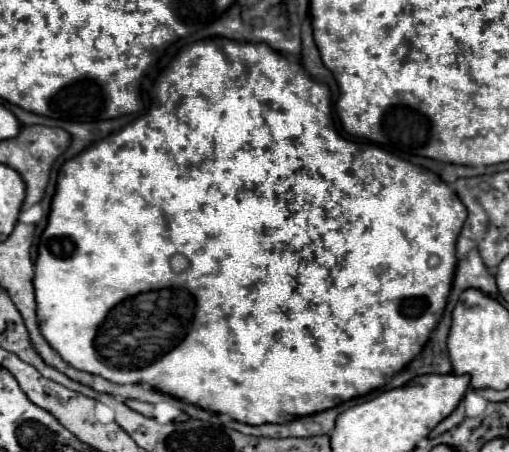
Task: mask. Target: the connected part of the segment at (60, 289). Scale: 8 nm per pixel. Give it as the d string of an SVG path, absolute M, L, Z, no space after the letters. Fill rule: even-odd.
M221 36L193 42L181 48L159 74L155 90L157 102L143 116L145 126L137 130L125 126L109 134L85 148L79 156L67 160L59 170L33 278L41 336L67 364L81 372L101 376L115 384L149 384L163 394L203 410L229 414L233 420L251 426L269 422L285 424L385 386L391 376L421 352L445 310L457 264L455 242L467 218L457 194L437 174L389 154L379 146L373 146L371 156L365 150L361 154L357 144L343 140L331 118L329 88L309 78L299 62L287 60L263 42L251 44ZM173 254L183 254L189 260L189 268L177 276L169 266ZM161 288L185 288L193 294L197 310L193 310L193 306L177 306L177 302L165 298L165 294L145 294Z

